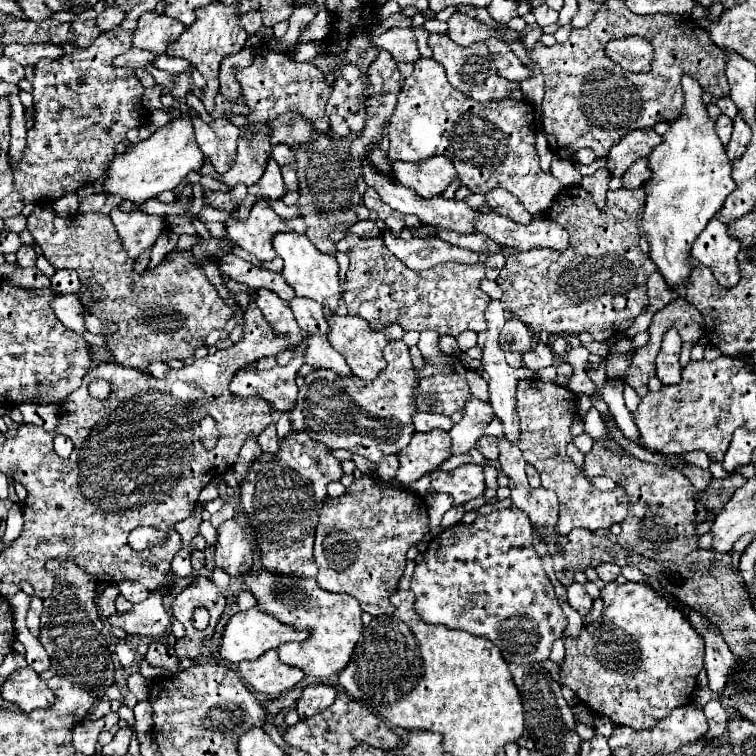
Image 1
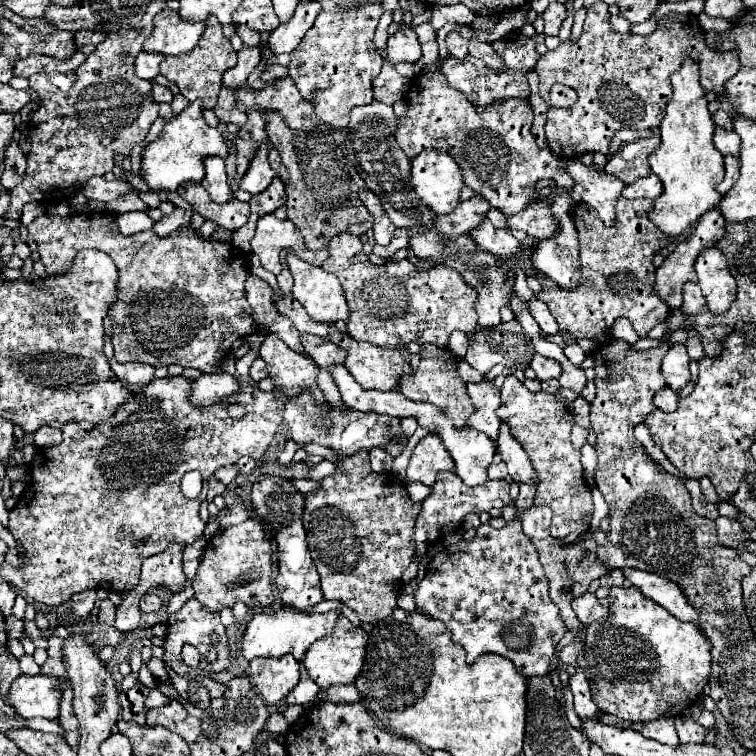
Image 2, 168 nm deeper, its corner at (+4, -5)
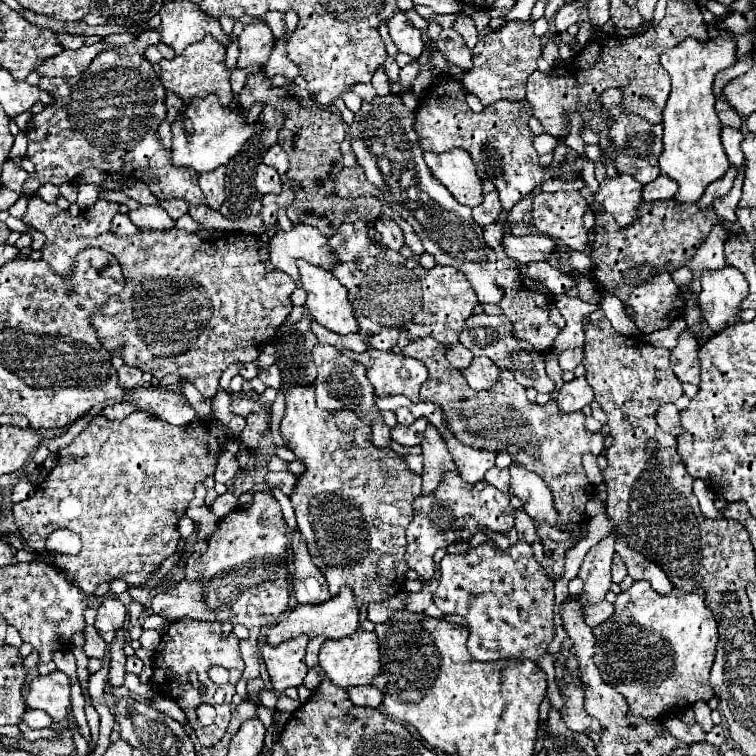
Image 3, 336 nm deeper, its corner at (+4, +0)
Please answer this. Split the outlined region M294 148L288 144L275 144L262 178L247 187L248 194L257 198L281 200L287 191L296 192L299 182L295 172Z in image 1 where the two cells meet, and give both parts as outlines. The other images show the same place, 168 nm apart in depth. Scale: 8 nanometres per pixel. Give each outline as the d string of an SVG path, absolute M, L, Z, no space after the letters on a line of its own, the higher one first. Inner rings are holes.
M275 144L271 150L271 158L276 161L285 183L285 191L296 192L299 189L299 182L295 172L294 148L288 144Z
M270 158L262 178L256 184L247 187L247 192L249 195L265 200L269 198L271 200L281 200L280 198L287 193L280 168L273 158Z

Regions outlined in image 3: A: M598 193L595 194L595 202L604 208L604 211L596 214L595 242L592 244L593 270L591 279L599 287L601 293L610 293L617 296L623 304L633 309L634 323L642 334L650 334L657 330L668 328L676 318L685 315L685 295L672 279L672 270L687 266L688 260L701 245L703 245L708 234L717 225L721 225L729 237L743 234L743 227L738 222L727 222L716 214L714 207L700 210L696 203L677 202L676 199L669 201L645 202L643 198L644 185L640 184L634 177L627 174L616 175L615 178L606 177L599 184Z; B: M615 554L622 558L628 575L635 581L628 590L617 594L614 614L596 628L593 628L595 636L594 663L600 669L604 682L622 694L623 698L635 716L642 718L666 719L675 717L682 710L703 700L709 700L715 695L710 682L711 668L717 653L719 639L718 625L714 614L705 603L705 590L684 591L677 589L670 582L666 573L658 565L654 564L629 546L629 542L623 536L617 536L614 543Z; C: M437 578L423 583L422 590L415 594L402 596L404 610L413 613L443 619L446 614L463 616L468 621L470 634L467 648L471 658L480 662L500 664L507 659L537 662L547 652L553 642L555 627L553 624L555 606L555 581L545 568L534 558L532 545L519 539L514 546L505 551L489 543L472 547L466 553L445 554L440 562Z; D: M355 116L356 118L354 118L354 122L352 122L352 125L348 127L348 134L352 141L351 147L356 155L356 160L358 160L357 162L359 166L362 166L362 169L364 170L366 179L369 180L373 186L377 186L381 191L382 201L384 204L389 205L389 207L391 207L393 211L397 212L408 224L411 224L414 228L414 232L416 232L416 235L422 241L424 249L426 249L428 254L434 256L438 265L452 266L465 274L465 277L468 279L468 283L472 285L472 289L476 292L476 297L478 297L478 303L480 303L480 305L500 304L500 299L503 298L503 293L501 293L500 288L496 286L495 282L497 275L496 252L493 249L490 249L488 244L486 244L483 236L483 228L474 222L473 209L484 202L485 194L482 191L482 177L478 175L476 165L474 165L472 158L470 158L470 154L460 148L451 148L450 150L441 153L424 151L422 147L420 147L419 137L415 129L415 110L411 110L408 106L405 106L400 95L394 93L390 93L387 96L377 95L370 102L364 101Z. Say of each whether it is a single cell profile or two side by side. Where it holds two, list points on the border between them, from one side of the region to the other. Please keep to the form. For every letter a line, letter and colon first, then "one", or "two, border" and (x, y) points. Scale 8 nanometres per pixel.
A: two, border (644, 201), (639, 207), (638, 216), (629, 225), (619, 225), (608, 212), (604, 211)
B: two, border (635, 581), (637, 579), (645, 579), (659, 593), (666, 593), (675, 587)
C: two, border (437, 577), (438, 585), (432, 594), (432, 601), (445, 614)
D: two, border (425, 151), (423, 153), (424, 163), (431, 173), (443, 183), (460, 203), (472, 209)

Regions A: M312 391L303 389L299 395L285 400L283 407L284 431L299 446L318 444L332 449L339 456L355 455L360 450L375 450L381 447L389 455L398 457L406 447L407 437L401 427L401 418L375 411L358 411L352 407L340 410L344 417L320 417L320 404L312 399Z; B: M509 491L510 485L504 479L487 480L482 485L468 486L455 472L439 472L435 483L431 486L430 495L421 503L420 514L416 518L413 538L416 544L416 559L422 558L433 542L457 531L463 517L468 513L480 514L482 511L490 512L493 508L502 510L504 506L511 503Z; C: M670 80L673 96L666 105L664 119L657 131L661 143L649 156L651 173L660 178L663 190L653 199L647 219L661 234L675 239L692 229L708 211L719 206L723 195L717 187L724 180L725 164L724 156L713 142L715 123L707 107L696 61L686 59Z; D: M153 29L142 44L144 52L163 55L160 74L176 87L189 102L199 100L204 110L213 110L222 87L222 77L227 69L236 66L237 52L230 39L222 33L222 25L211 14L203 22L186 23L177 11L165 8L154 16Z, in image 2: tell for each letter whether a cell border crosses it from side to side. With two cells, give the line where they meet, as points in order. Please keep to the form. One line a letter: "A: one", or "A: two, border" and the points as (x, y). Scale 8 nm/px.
A: one
B: one
C: one
D: two, border (203, 21), (203, 31), (191, 50), (182, 54), (163, 56)

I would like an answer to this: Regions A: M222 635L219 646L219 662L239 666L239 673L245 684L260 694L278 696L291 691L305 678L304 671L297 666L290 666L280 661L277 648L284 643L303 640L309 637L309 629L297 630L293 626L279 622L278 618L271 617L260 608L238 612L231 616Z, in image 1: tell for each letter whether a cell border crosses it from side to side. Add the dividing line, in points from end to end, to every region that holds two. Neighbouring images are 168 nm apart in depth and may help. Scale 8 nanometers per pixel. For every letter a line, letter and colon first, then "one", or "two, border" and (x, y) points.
A: two, border (276, 649), (267, 649), (255, 659), (242, 660), (236, 664)

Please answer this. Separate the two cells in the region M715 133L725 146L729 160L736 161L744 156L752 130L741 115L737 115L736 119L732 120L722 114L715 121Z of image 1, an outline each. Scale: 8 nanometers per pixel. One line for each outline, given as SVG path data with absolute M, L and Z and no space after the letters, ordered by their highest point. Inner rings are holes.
M722 114L716 121L715 121L715 133L717 137L720 137L722 145L728 147L731 136L733 134L733 127L734 123L732 119L728 119L725 114Z
M737 115L733 123L733 134L728 147L725 147L730 161L736 161L744 156L752 134L751 128L744 122L741 115Z

